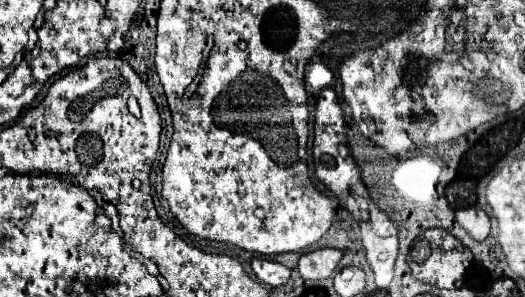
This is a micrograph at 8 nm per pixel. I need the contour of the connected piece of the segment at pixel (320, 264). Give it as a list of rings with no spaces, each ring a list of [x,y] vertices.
[[[332,247],[316,249],[300,257],[298,271],[304,279],[326,279],[334,273],[340,259],[342,259],[340,249],[332,249]]]

